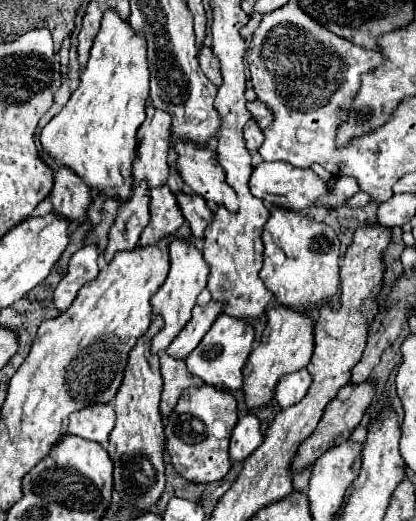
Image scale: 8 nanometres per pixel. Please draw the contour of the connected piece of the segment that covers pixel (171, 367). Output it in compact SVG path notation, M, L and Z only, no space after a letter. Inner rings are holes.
M161 352L161 376L163 376L163 394L161 394L161 414L167 418L181 392L189 386L201 386L203 380L193 376L183 360L175 360L171 356L167 356L165 352Z

